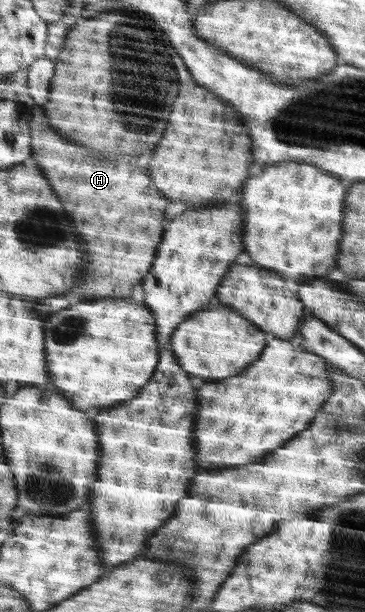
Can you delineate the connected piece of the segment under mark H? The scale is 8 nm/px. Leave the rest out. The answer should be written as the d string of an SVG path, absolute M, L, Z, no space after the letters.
M34 104L33 108L32 157L46 173L67 213L77 219L73 225L81 235L85 249L89 249L89 265L79 289L85 291L85 295L89 289L93 299L131 295L153 269L153 261L164 241L163 219L171 201L161 195L149 171L139 169L141 159L101 159L88 147L61 137L49 125L44 106Z

